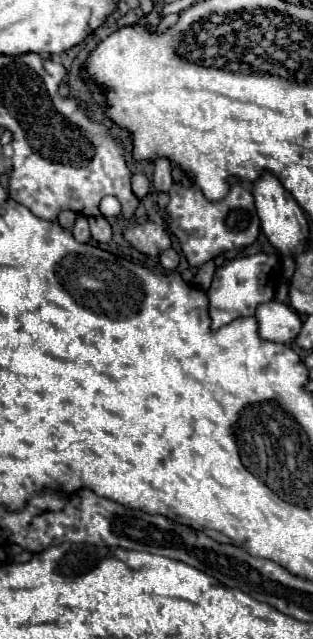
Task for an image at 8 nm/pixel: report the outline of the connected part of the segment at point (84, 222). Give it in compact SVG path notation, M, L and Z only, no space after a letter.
M78 217L76 225L72 229L72 237L78 243L88 243L90 241L90 229L88 229L88 219L86 217Z

